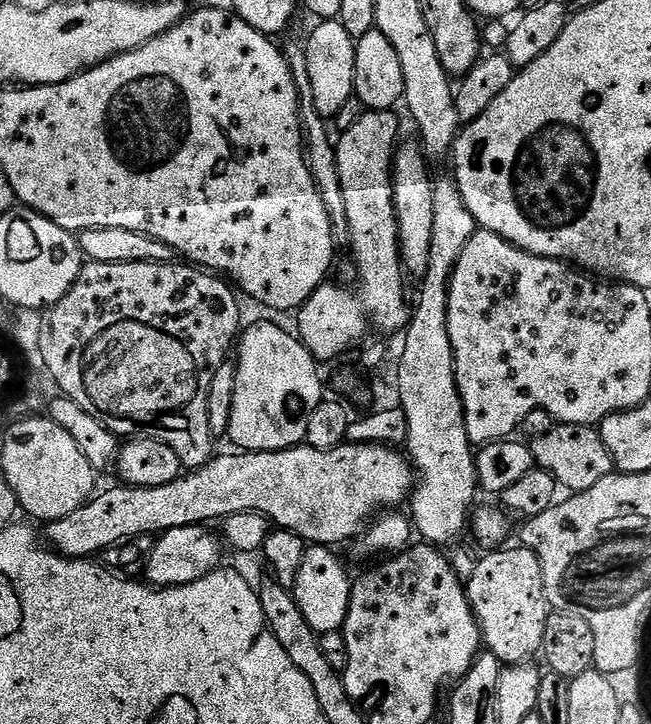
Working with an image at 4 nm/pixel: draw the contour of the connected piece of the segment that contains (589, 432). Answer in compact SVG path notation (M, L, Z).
M557 423L550 434L535 437L531 441L532 457L543 471L555 478L561 489L569 488L575 494L590 490L590 486L602 482L602 478L613 475L614 465L610 450L606 450L606 442L602 442L599 431L587 424Z

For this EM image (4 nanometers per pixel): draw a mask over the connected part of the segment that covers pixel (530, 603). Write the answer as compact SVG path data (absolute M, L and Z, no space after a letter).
M523 546L516 548L501 547L499 550L489 551L476 564L472 577L467 577L466 591L472 613L480 624L482 644L487 651L499 658L501 664L523 664L533 659L532 655L539 653L544 646L546 622L548 621L549 606L546 598L546 586L542 578L542 562Z

